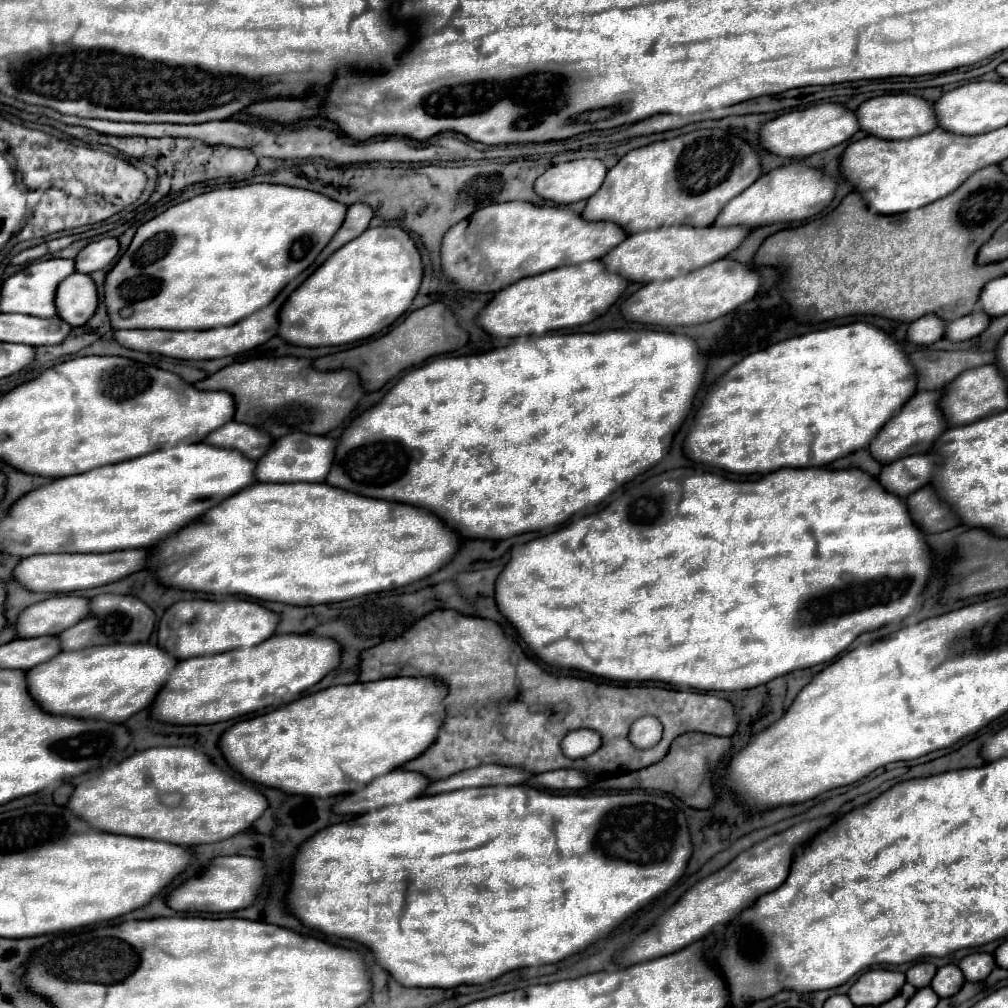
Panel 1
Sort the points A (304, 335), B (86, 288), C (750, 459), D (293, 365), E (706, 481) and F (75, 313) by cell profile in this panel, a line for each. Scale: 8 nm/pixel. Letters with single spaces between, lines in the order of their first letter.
A
B F
C
D
E

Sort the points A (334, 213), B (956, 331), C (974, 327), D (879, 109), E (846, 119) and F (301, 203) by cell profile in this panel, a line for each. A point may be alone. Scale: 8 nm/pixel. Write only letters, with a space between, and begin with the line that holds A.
A F
B C
D
E

